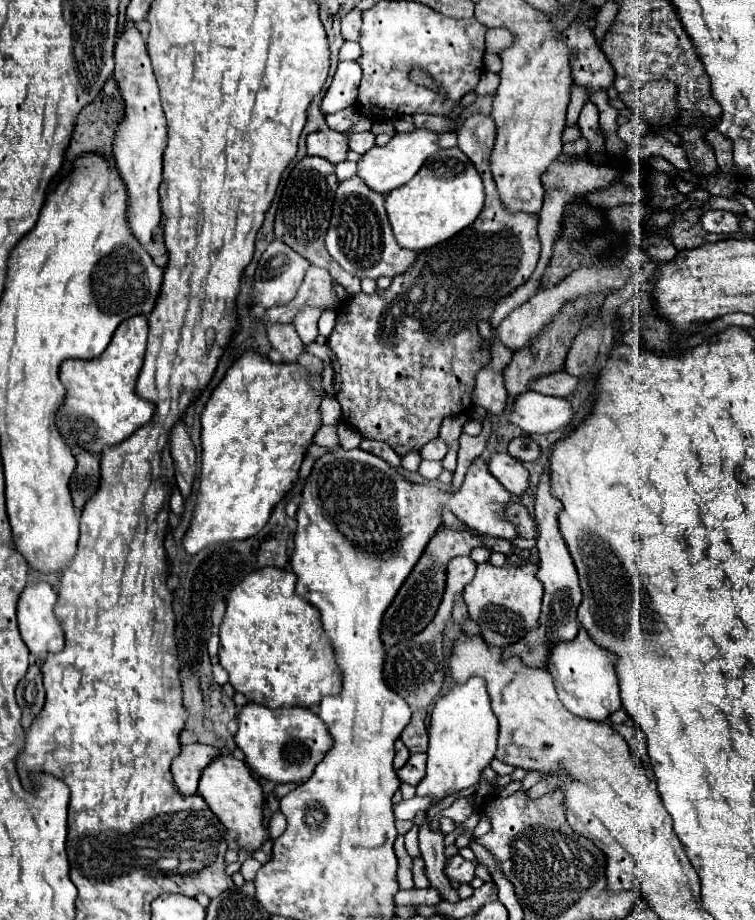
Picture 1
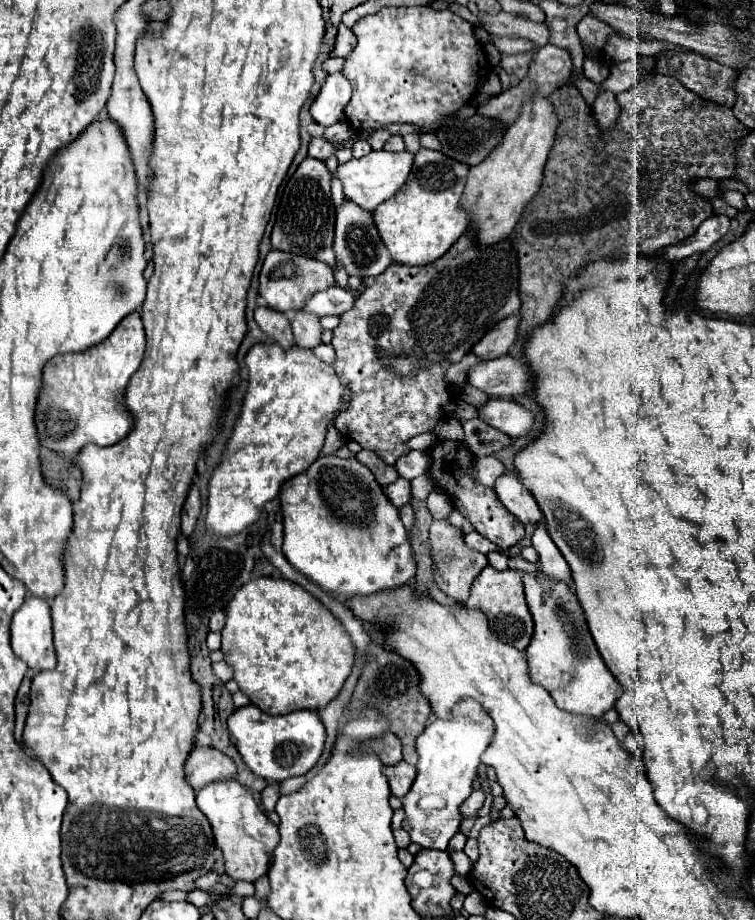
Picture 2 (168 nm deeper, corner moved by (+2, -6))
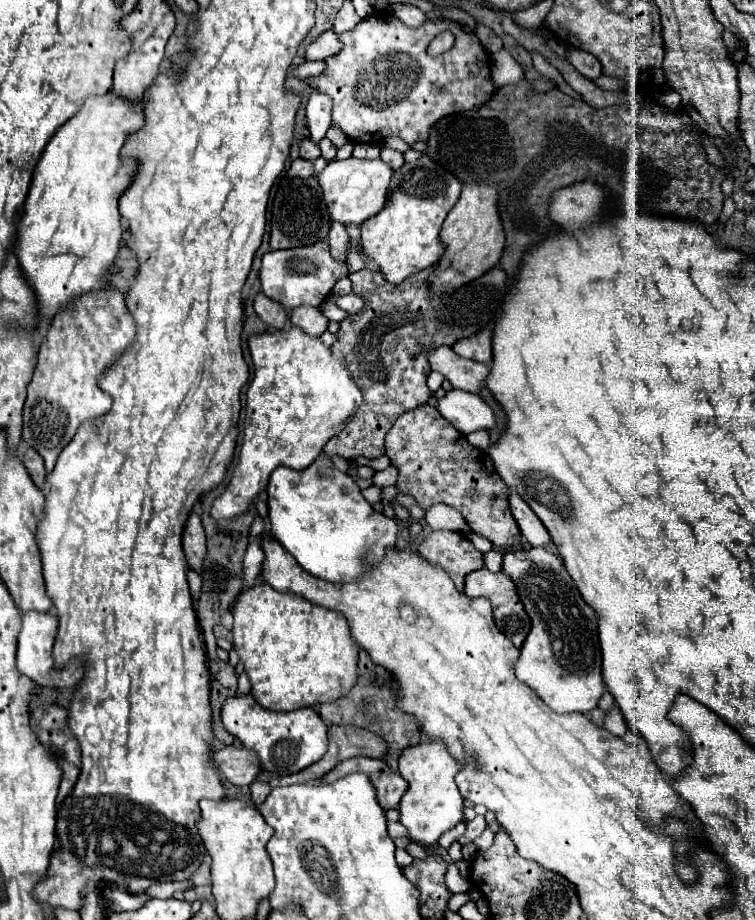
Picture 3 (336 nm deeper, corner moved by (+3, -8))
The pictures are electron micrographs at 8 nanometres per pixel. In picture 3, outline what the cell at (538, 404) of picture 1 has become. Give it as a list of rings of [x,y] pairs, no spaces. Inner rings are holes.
[[[450,390],[438,400],[438,412],[462,434],[490,430],[496,426],[494,410],[476,394]]]

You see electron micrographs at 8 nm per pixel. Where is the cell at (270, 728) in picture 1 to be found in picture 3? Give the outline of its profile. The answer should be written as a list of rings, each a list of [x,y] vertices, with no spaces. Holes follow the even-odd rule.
[[[250,694],[228,698],[222,706],[224,728],[236,736],[246,750],[252,750],[262,770],[286,776],[318,762],[328,750],[328,728],[314,708],[300,708],[292,712],[272,712],[262,708]]]

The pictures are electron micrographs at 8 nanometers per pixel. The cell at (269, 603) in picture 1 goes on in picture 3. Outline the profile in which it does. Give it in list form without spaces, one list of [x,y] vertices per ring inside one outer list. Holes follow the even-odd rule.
[[[256,584],[244,590],[232,606],[232,646],[244,664],[244,672],[252,684],[252,698],[266,710],[290,712],[306,706],[338,700],[356,684],[358,676],[358,644],[350,636],[346,618],[340,612],[312,604],[294,592],[278,592],[270,584]]]

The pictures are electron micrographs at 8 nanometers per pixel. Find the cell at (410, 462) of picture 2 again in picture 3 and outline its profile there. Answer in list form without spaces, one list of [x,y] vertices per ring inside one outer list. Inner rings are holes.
[[[388,466],[386,470],[380,470],[374,474],[374,484],[376,486],[392,486],[398,480],[398,470],[394,466]]]

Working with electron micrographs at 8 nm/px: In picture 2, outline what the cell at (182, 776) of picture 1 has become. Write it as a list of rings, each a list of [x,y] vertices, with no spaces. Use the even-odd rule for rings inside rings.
[[[197,746],[185,764],[185,774],[195,790],[205,788],[209,782],[221,782],[237,776],[235,762],[211,746]]]

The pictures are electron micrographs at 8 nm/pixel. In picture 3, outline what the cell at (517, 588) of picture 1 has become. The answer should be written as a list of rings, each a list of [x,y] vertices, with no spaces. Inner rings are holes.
[[[486,568],[466,576],[468,598],[486,598],[494,610],[494,622],[498,630],[520,648],[530,632],[530,618],[516,594],[516,586],[504,572],[490,572]]]

